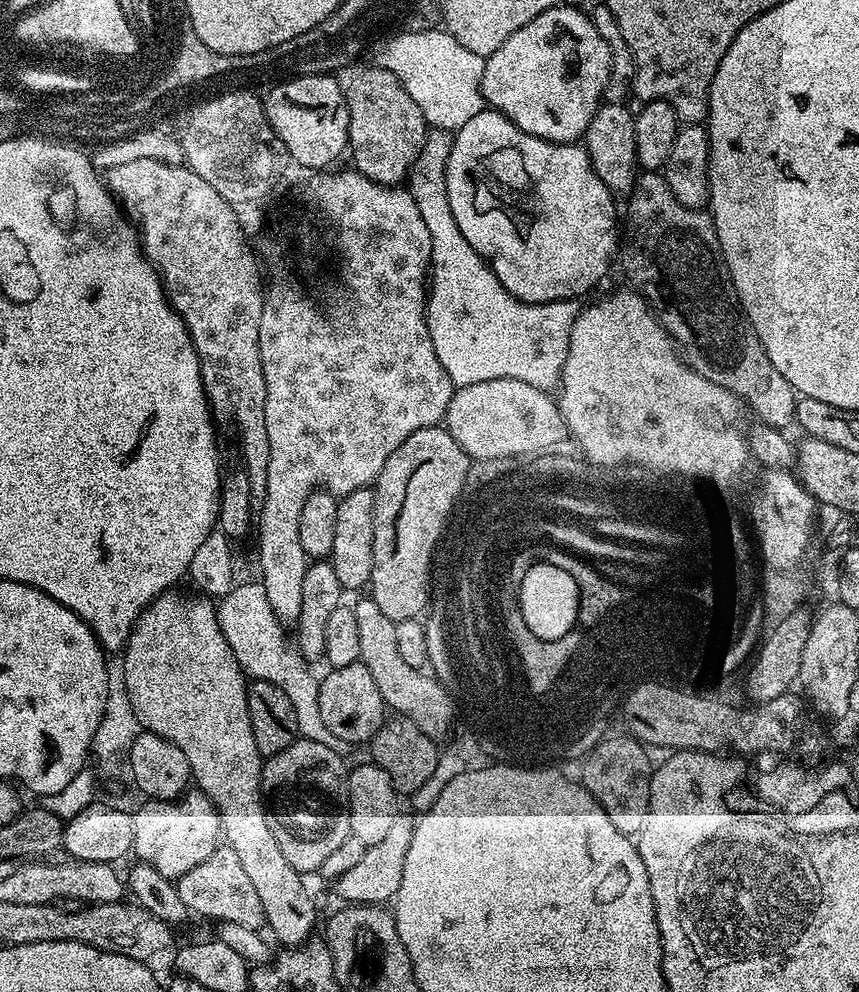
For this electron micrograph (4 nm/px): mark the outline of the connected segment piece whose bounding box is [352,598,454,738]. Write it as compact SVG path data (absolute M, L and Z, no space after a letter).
M364 598L354 604L352 613L354 618L358 618L359 663L364 664L366 670L370 670L374 683L378 686L378 694L382 694L385 705L395 715L404 716L410 722L414 722L418 730L422 730L430 737L441 738L440 736L446 735L448 727L452 724L454 701L434 675L413 670L400 657L398 646L394 646L396 621L386 618L378 602L371 598Z

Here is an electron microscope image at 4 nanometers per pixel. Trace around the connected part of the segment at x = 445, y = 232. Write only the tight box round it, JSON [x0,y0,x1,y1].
[406,128,581,390]

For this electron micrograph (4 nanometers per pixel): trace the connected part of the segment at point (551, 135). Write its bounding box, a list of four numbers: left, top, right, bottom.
[480,8,612,144]

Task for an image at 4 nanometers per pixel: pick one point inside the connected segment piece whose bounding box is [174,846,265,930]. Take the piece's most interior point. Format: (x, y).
(218, 888)

